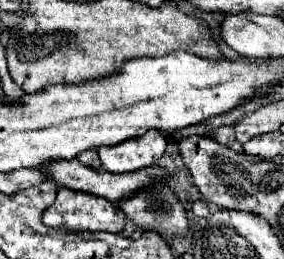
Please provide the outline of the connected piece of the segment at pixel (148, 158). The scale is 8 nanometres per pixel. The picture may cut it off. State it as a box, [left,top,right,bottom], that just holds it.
[99,130,167,172]

